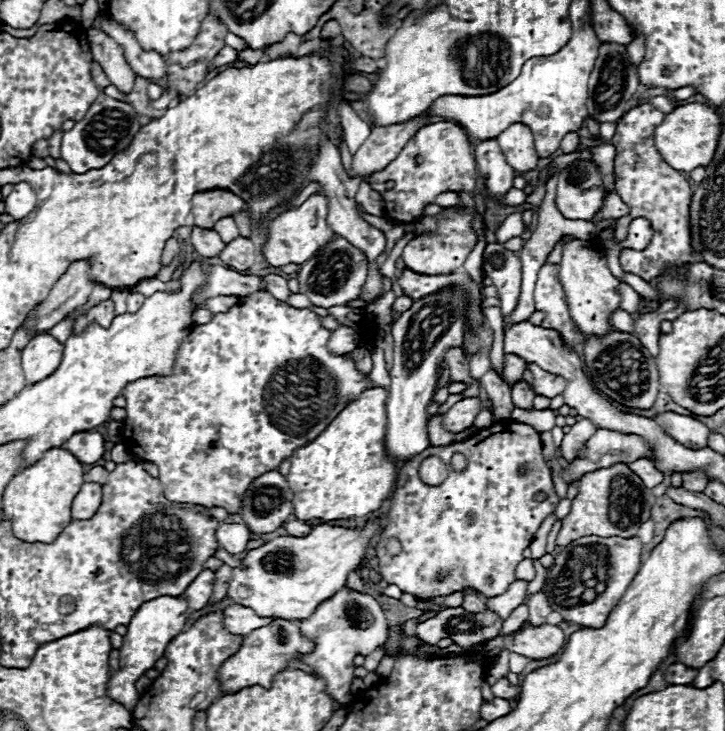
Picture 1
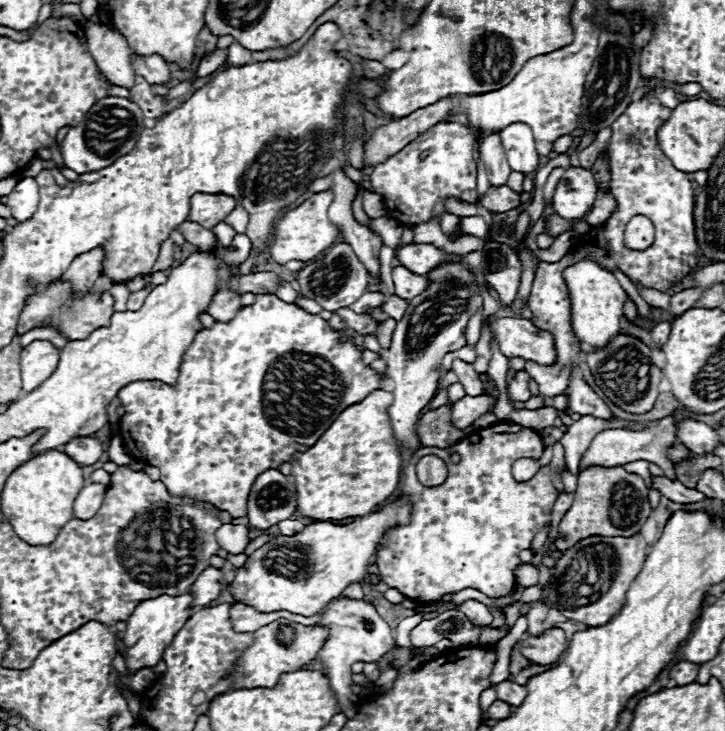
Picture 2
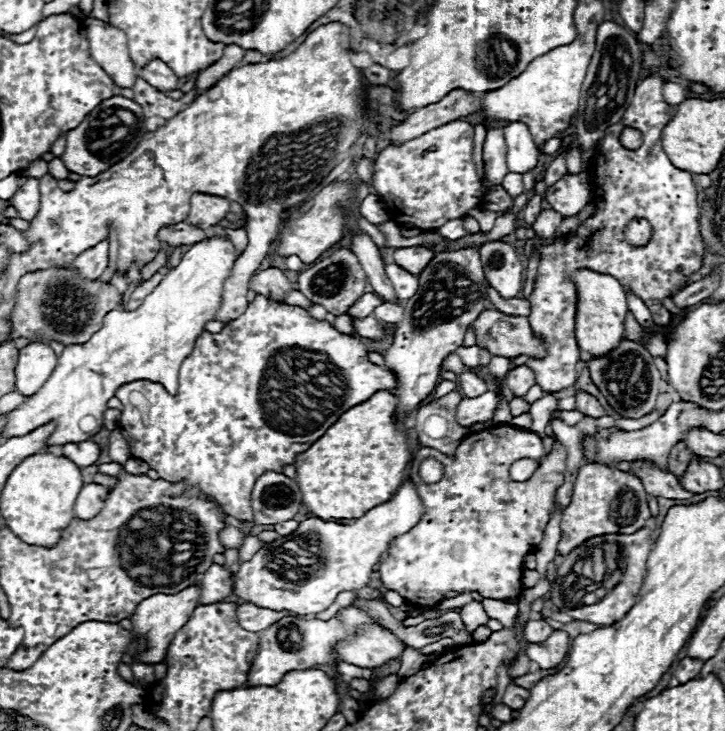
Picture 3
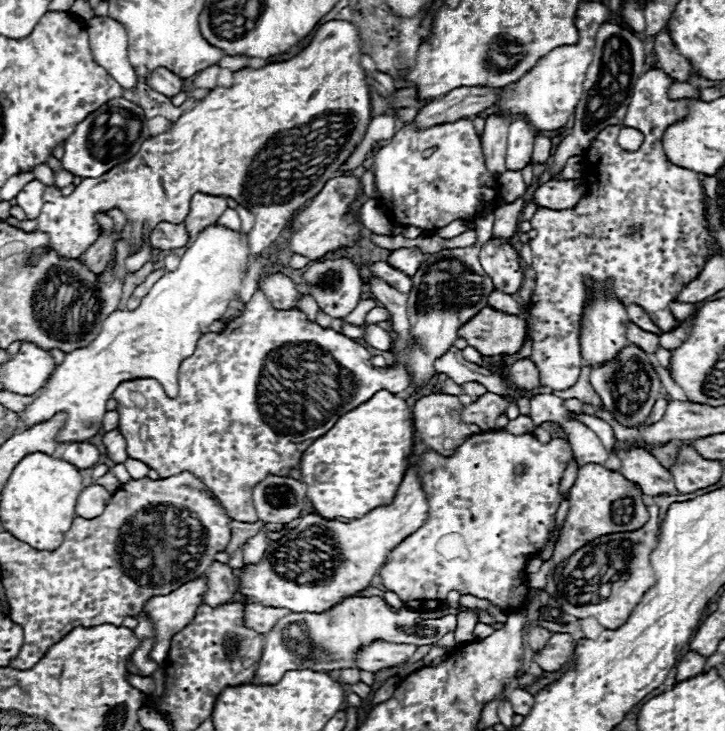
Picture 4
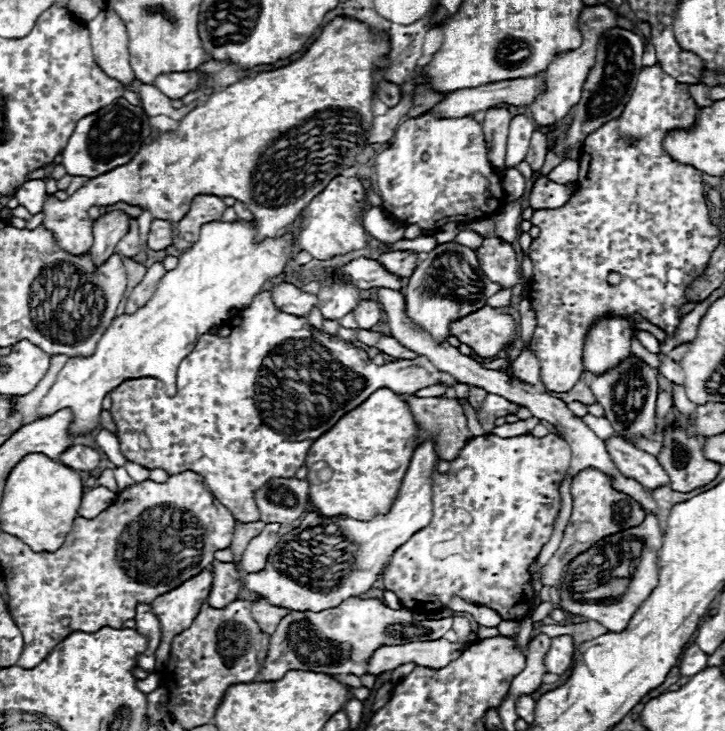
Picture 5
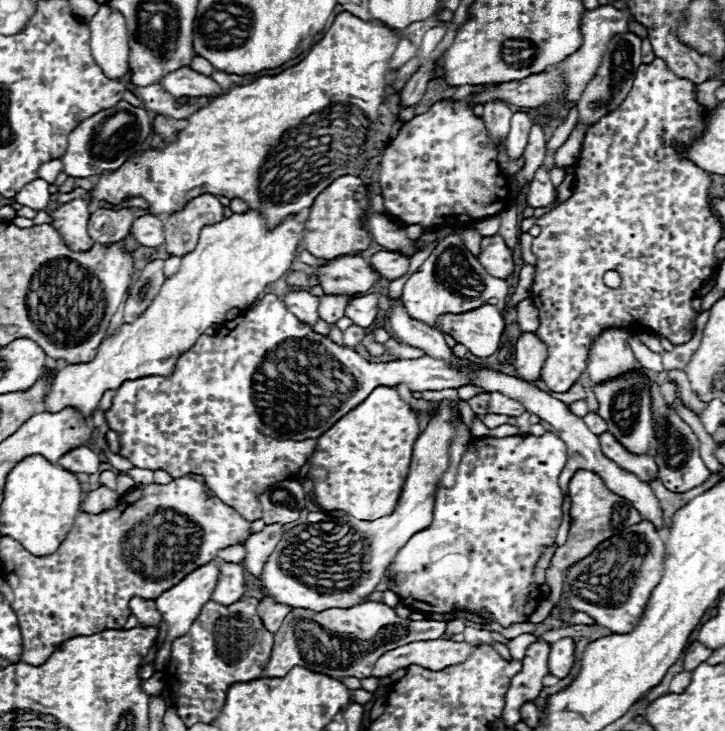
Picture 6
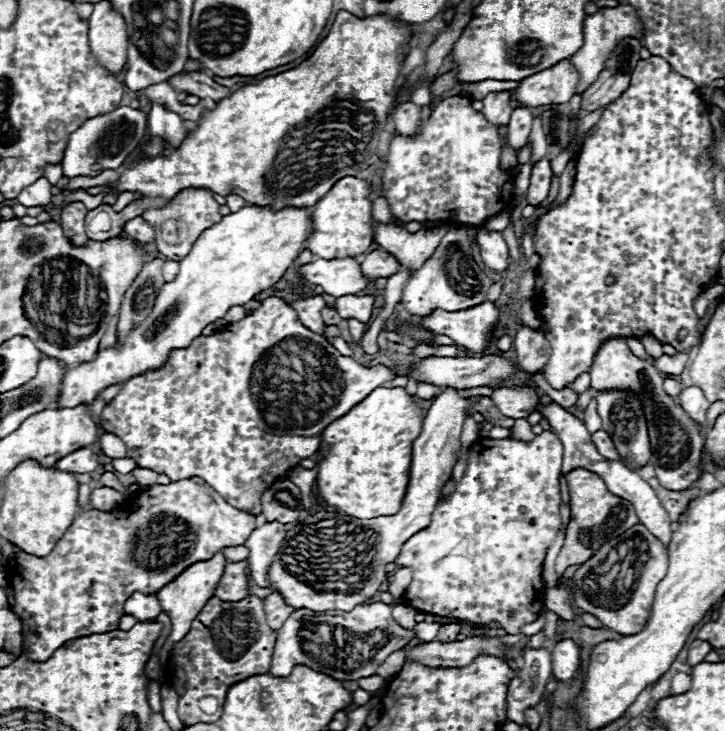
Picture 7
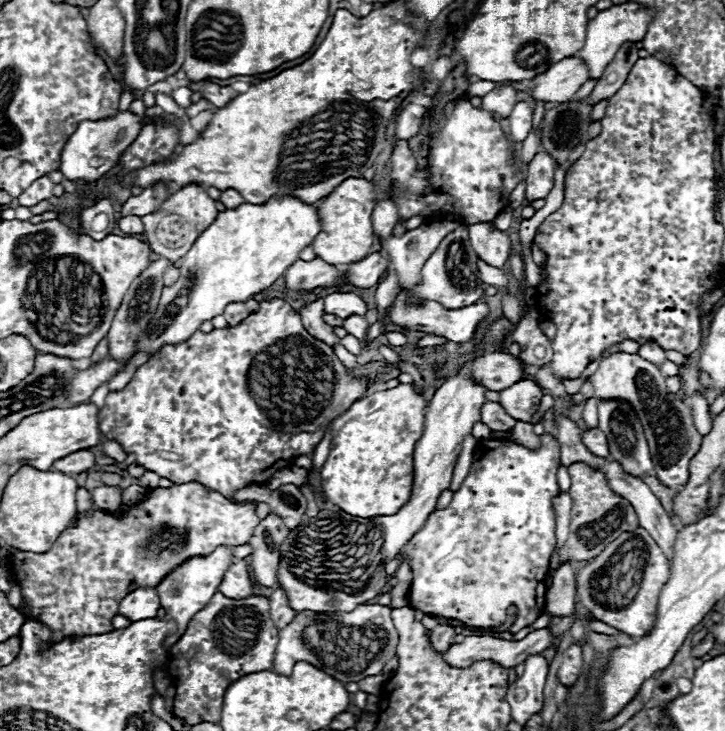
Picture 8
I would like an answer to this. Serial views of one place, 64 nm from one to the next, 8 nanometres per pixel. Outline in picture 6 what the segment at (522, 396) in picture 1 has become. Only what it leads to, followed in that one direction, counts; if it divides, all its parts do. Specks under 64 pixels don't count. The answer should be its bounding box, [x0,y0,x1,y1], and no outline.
[514,334,546,382]

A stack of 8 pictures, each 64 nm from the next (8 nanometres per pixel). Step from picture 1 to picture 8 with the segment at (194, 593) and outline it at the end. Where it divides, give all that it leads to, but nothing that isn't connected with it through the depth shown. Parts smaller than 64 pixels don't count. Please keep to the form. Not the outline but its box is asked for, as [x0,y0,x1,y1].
[220,560,252,600]

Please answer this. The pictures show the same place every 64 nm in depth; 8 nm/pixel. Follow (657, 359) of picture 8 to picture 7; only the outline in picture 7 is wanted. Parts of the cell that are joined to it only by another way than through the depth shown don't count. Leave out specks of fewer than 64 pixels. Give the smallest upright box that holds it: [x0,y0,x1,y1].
[642,336,664,358]

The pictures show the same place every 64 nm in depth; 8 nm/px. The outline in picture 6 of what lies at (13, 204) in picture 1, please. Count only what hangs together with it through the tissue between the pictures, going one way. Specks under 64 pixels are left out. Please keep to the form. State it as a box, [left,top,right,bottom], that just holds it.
[14,178,50,210]

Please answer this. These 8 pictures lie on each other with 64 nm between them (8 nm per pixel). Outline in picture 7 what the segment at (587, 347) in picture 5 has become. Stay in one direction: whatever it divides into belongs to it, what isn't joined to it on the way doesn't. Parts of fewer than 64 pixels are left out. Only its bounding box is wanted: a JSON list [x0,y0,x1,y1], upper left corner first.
[588,338,702,492]

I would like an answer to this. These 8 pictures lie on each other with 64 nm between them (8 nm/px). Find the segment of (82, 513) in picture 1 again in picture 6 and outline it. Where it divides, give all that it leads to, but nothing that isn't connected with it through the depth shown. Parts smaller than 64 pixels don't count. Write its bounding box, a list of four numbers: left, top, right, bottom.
[80,486,120,514]

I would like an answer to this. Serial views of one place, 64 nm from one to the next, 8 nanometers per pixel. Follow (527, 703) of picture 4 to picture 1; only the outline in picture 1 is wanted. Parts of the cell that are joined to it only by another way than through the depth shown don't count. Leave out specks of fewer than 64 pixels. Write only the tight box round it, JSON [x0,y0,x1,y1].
[490,676,520,700]

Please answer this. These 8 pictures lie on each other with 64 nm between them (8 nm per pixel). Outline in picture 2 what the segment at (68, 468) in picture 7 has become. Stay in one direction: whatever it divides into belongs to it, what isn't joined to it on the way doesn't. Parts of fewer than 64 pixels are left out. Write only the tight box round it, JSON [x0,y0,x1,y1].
[56,436,102,466]

